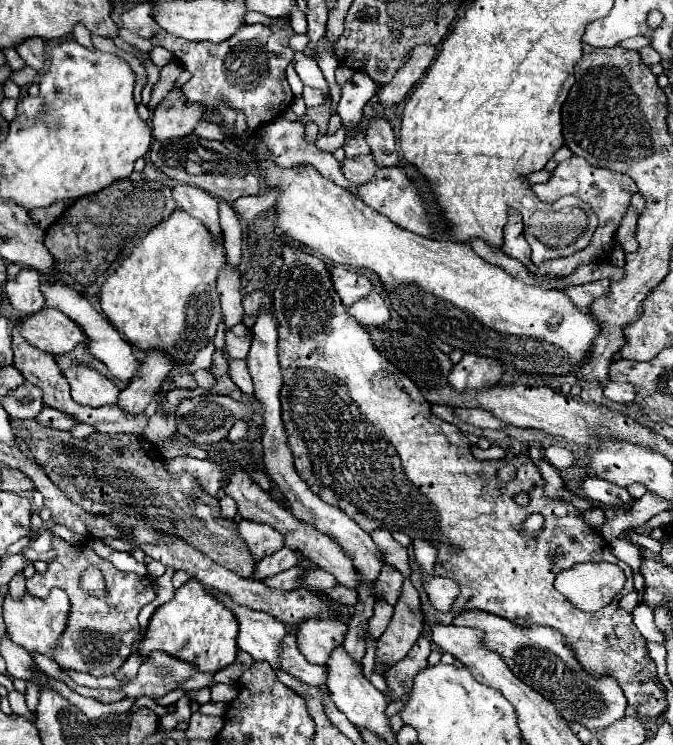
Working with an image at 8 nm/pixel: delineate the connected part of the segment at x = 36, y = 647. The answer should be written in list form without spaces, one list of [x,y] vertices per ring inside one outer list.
[[[52,588],[46,598],[36,598],[32,594],[26,594],[26,596],[14,600],[14,598],[10,598],[10,594],[4,594],[4,624],[6,624],[8,636],[32,654],[40,652],[40,654],[52,658],[52,650],[54,650],[62,630],[66,628],[68,612],[70,612],[70,600],[68,600],[66,592],[60,588]]]

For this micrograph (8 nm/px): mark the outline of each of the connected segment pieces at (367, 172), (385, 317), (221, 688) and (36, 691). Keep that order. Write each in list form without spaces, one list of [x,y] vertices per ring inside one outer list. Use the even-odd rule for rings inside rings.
[[[358,156],[358,158],[344,158],[340,162],[340,170],[344,172],[346,180],[352,180],[352,184],[360,186],[372,180],[378,166],[374,164],[372,156]]]
[[[372,292],[364,300],[358,300],[356,304],[346,308],[350,316],[354,316],[360,324],[372,324],[372,326],[382,326],[384,322],[390,320],[388,306],[382,302],[380,294]]]
[[[216,684],[210,690],[212,690],[212,694],[210,694],[210,702],[212,704],[218,704],[218,702],[230,704],[238,696],[236,684]]]
[[[30,682],[28,684],[28,692],[26,692],[26,706],[30,712],[36,710],[38,706],[38,696],[40,696],[40,686],[36,682]]]

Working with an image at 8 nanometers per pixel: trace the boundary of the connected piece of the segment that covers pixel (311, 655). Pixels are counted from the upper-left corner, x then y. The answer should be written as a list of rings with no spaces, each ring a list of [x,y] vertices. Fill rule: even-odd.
[[[304,620],[296,632],[296,644],[310,664],[324,664],[330,652],[344,642],[348,626],[340,620]]]

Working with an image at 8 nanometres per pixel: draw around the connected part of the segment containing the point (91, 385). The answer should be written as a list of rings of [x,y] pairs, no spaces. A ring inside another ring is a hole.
[[[70,366],[62,372],[70,384],[72,398],[78,404],[84,406],[104,406],[104,404],[116,404],[118,400],[118,388],[112,380],[102,376],[98,370],[90,366]]]

